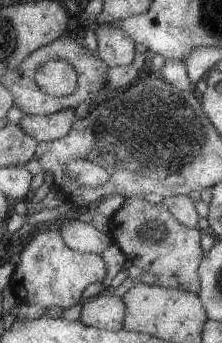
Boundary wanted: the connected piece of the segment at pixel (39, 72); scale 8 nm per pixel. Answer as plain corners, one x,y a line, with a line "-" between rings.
49,60
32,70
39,91
50,96
68,96
76,87
75,70
65,60

